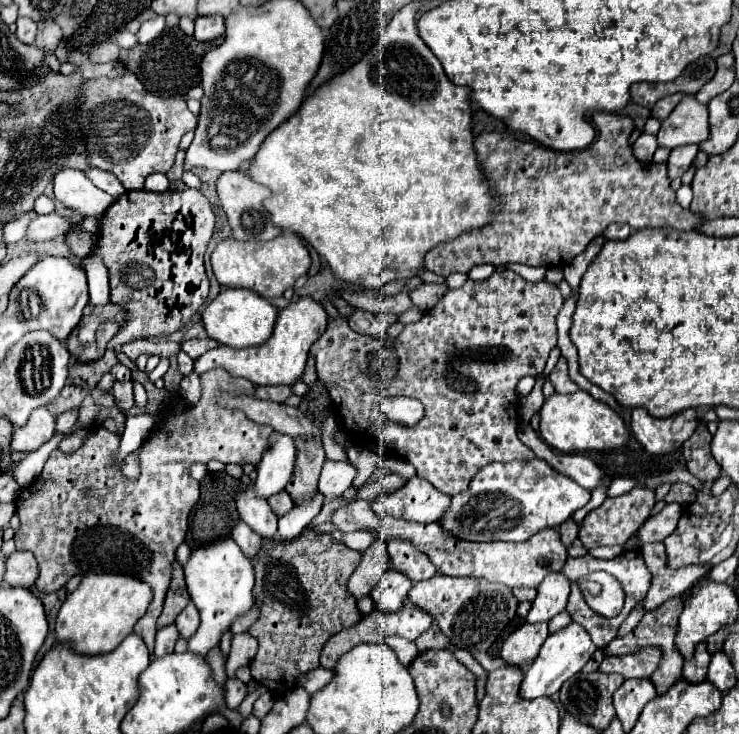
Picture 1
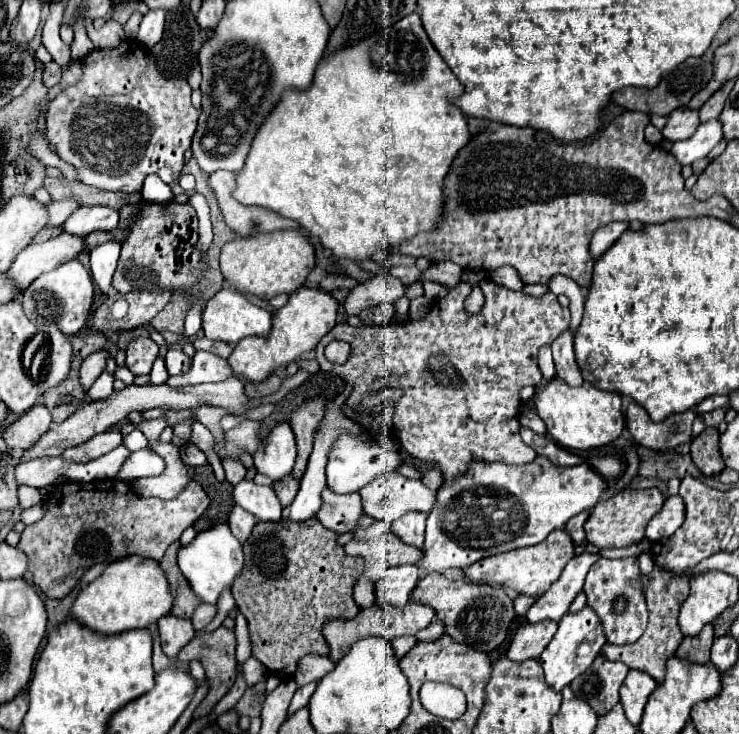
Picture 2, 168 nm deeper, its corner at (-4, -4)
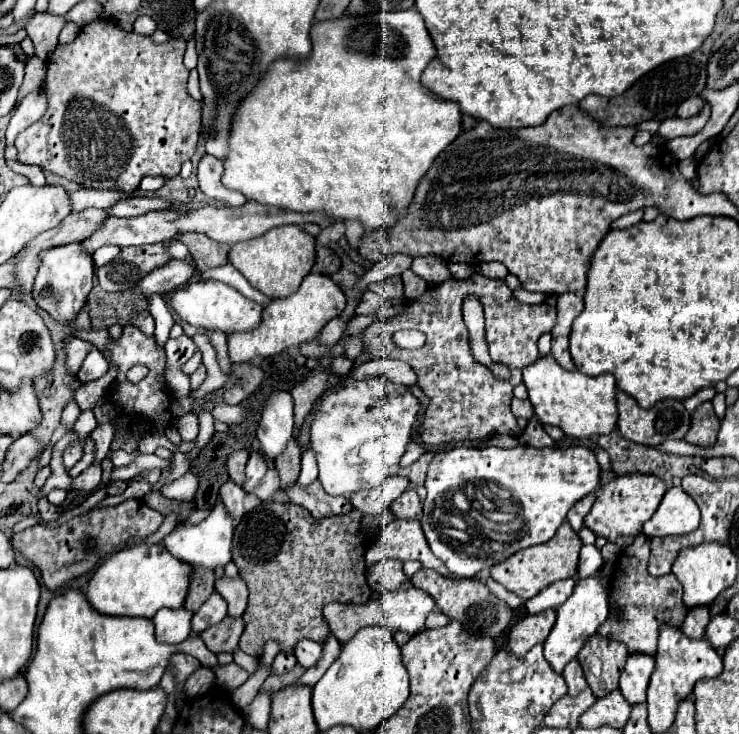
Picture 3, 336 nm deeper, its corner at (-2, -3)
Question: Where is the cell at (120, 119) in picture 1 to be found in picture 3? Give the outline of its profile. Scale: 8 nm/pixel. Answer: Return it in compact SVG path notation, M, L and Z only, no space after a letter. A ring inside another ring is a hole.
M98 17L94 21L90 21L88 25L82 27L82 31L78 33L78 37L72 43L66 45L58 45L56 51L48 57L46 61L46 77L42 83L42 91L48 97L48 109L46 113L28 129L24 129L18 137L16 137L16 149L18 149L18 161L24 165L38 165L46 171L52 171L56 175L62 175L70 181L80 183L82 187L92 187L92 189L120 189L120 191L136 191L140 185L140 179L146 175L160 175L166 179L172 179L180 173L180 165L184 161L190 161L194 151L196 151L196 143L200 137L200 109L202 103L192 99L186 91L186 81L188 81L188 69L182 63L186 51L186 41L180 39L170 39L168 43L154 43L150 37L142 37L136 33L128 33L124 31L120 25L116 25L114 21L104 21L104 17Z

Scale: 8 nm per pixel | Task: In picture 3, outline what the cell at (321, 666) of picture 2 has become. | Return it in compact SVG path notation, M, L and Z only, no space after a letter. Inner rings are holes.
M308 639L298 641L296 647L294 647L294 655L296 655L298 663L308 669L308 667L316 665L316 661L320 659L320 655L322 655L322 645L316 643L316 641L308 641Z

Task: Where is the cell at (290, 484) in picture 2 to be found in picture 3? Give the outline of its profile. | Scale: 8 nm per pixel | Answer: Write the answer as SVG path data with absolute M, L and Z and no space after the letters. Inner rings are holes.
M296 439L288 441L284 453L280 453L280 457L274 461L278 473L280 473L280 481L282 481L282 489L286 489L286 485L294 483L298 479L300 473L300 447L296 443Z

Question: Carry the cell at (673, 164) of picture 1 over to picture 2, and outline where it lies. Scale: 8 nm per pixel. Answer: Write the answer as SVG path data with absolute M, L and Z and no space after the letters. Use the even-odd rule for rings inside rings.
M718 120L704 122L696 134L688 140L680 140L672 144L674 158L684 166L708 156L708 152L722 140L722 124Z

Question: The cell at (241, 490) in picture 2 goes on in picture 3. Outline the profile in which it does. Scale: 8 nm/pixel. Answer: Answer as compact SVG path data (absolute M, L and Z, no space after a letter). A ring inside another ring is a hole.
M252 449L252 451L250 451L248 465L246 465L246 483L244 483L244 491L252 491L252 489L260 483L260 479L264 477L266 469L268 469L268 463L266 463L266 459L262 457L262 453Z

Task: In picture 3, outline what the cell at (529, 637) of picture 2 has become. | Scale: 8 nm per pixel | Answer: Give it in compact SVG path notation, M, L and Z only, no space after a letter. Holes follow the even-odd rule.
M546 609L544 613L524 617L510 629L508 647L516 657L524 657L536 643L542 643L548 637L550 629L554 627L554 621L556 621L554 609Z

